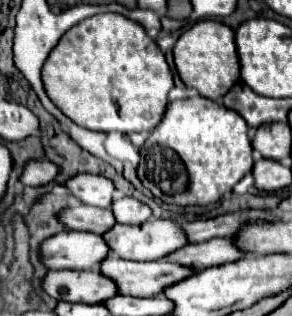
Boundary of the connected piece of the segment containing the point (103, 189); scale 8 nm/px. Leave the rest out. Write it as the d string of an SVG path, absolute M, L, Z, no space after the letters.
M82 172L78 176L72 176L66 180L66 188L72 196L76 196L82 204L98 206L98 208L110 208L114 184L106 180L104 176Z

